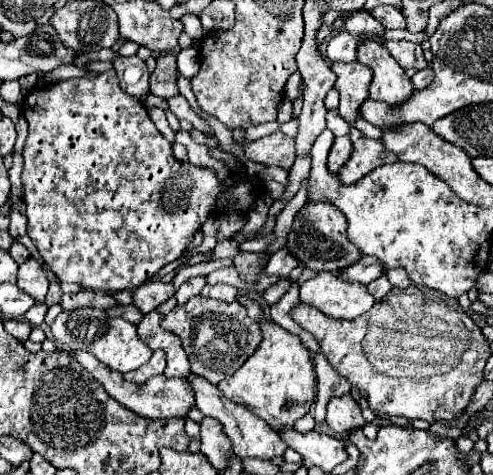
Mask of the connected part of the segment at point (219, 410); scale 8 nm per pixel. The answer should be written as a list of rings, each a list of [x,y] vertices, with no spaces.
[[[189,373],[185,379],[187,379],[189,385],[193,387],[195,407],[197,407],[203,415],[209,415],[209,417],[215,417],[215,419],[221,421],[223,431],[225,431],[227,437],[231,439],[233,451],[237,453],[237,457],[241,457],[241,459],[247,459],[247,457],[273,459],[273,457],[277,457],[277,455],[283,455],[283,451],[287,449],[287,443],[285,443],[275,431],[271,431],[271,427],[267,427],[267,423],[263,423],[257,415],[253,415],[253,413],[247,411],[245,407],[235,405],[233,401],[229,401],[227,397],[223,397],[221,391],[219,391],[213,383],[207,383],[207,379],[203,379],[203,377],[199,377],[199,375]]]

